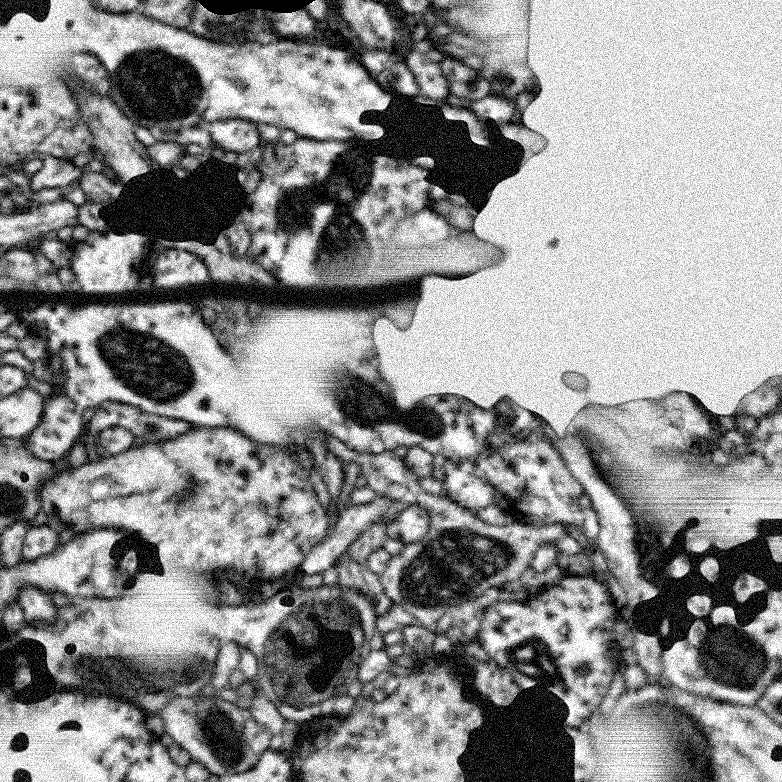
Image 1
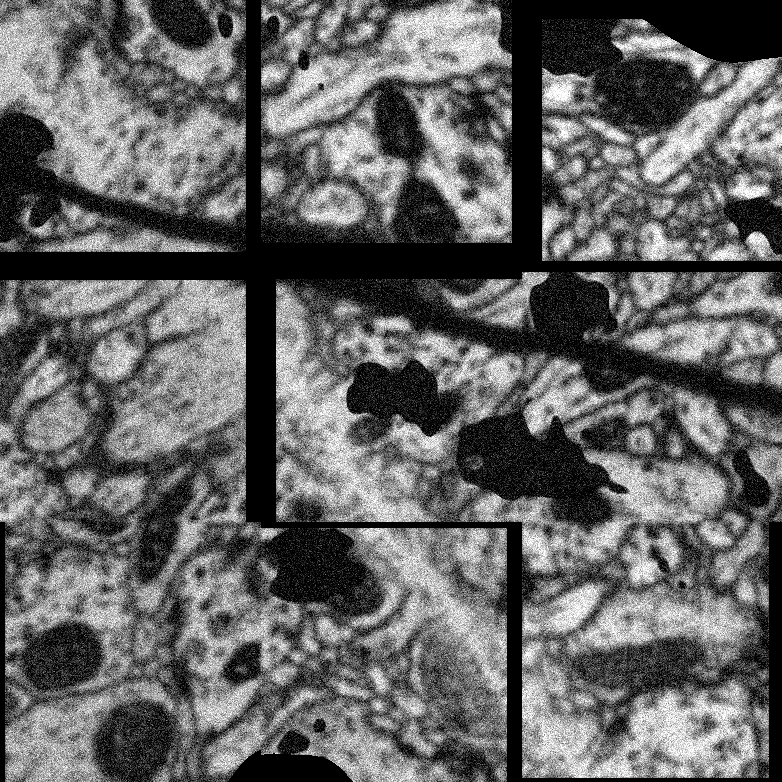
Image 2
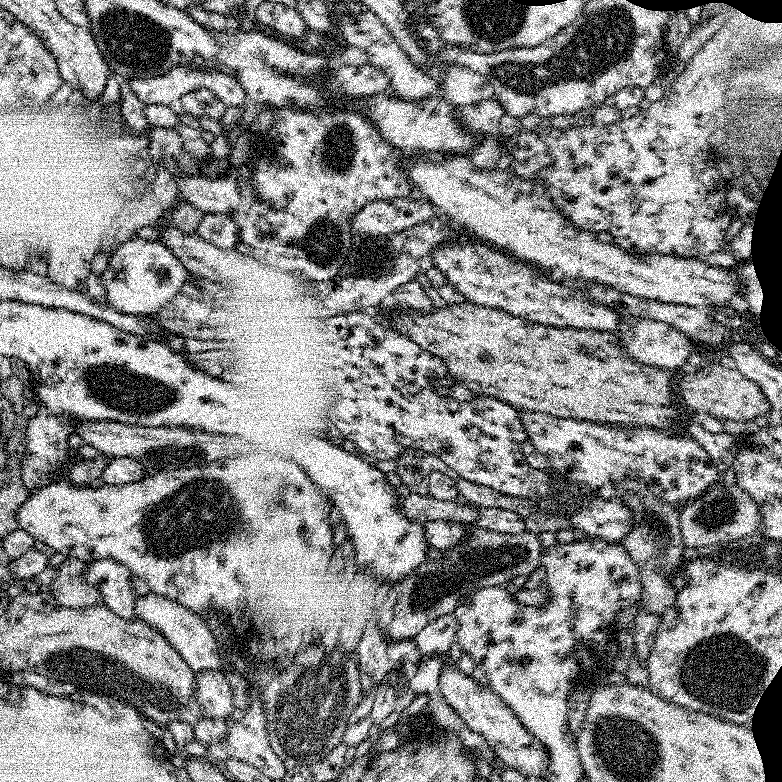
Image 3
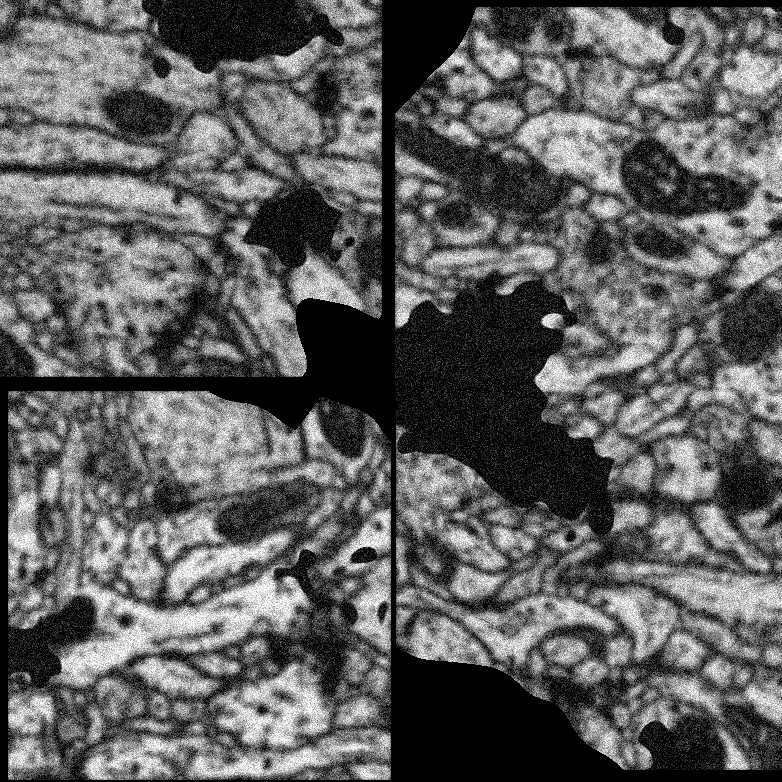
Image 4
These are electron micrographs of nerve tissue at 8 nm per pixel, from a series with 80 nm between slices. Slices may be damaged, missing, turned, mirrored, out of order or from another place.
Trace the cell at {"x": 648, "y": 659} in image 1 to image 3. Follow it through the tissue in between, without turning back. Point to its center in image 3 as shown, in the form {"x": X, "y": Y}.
{"x": 646, "y": 624}

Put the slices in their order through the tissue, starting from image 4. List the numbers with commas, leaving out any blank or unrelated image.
4, 3, 2, 1

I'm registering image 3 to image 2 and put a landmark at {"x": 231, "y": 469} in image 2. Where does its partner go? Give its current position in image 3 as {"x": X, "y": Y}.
{"x": 575, "y": 466}

